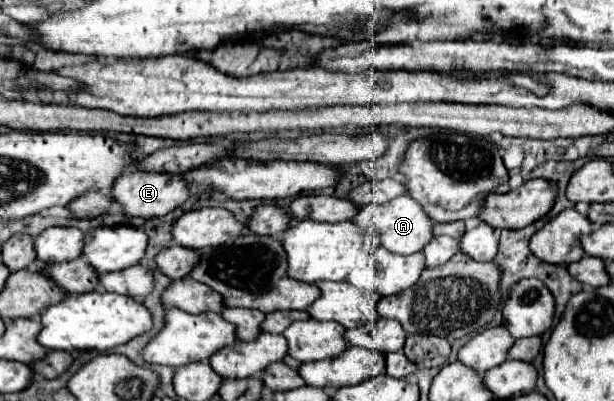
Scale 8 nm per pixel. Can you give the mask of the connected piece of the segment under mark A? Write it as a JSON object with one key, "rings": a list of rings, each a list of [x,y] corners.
{"rings":[[[401,195],[385,205],[365,205],[361,207],[361,213],[353,217],[353,223],[363,227],[367,233],[377,231],[381,245],[399,255],[423,251],[423,247],[433,239],[433,221],[427,217],[423,207],[411,195]]]}

